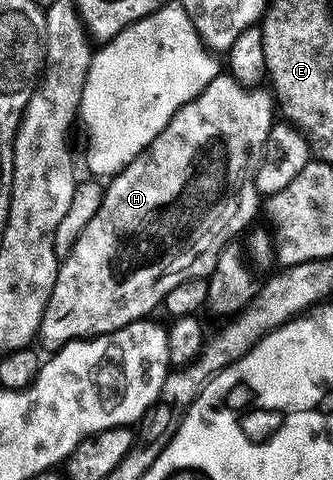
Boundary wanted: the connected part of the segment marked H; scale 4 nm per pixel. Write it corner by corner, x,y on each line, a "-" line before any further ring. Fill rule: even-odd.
220,73
195,99
185,103
170,118
164,130
123,171
119,171
105,184
102,193
102,204
100,209
96,209
96,217
92,217
92,221
88,221
88,225
84,225
84,229
76,237
68,257
58,264
56,285
52,285
52,297
48,297
48,305
44,309
44,317
40,321
40,329
38,330
38,339
40,343
47,347
47,352
59,351
64,344
72,343
76,339
93,339
95,335
107,335
129,323
145,320
147,318
145,315
157,303
159,306
165,300
166,295
172,293
172,289
176,289
176,285
180,285
189,279
206,279
209,277
218,260
216,253
222,252
216,251
216,249
222,249
230,242
230,238
228,238
230,225
228,223
232,221
234,213
242,207
240,205
242,189
238,187
236,177
238,177
238,173
242,169
242,163
246,159
246,151
252,145
264,148
268,141
268,133
276,122
276,99
265,86
263,87
262,85
238,83
229,73

